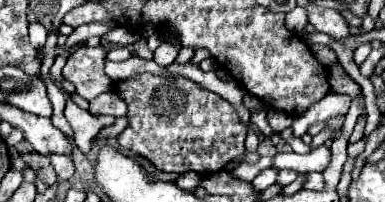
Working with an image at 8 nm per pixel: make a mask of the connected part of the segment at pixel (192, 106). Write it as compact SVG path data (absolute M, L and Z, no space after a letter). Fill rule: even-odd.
M139 74L129 80L119 80L115 92L119 94L119 98L127 102L127 128L117 136L119 146L123 150L133 152L135 156L149 160L159 172L167 172L167 174L197 172L201 176L215 174L235 158L243 156L245 152L247 126L239 120L237 110L221 96L209 92L207 88L201 88L197 82L185 76Z

